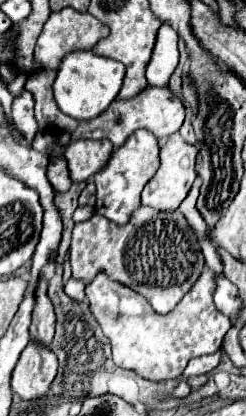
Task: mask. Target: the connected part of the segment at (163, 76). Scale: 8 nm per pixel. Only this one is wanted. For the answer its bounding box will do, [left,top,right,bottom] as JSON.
[147,22,179,86]

